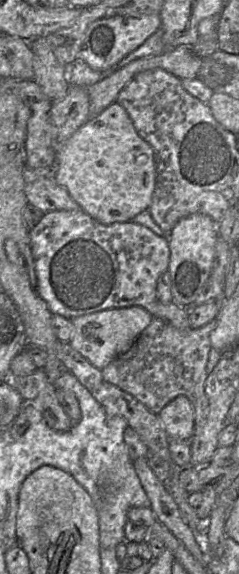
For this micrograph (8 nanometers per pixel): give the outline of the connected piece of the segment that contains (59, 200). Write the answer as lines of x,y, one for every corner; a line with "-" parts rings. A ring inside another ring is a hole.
25,167
24,180
28,203
43,213
80,209
68,192
58,185
54,171
33,170

